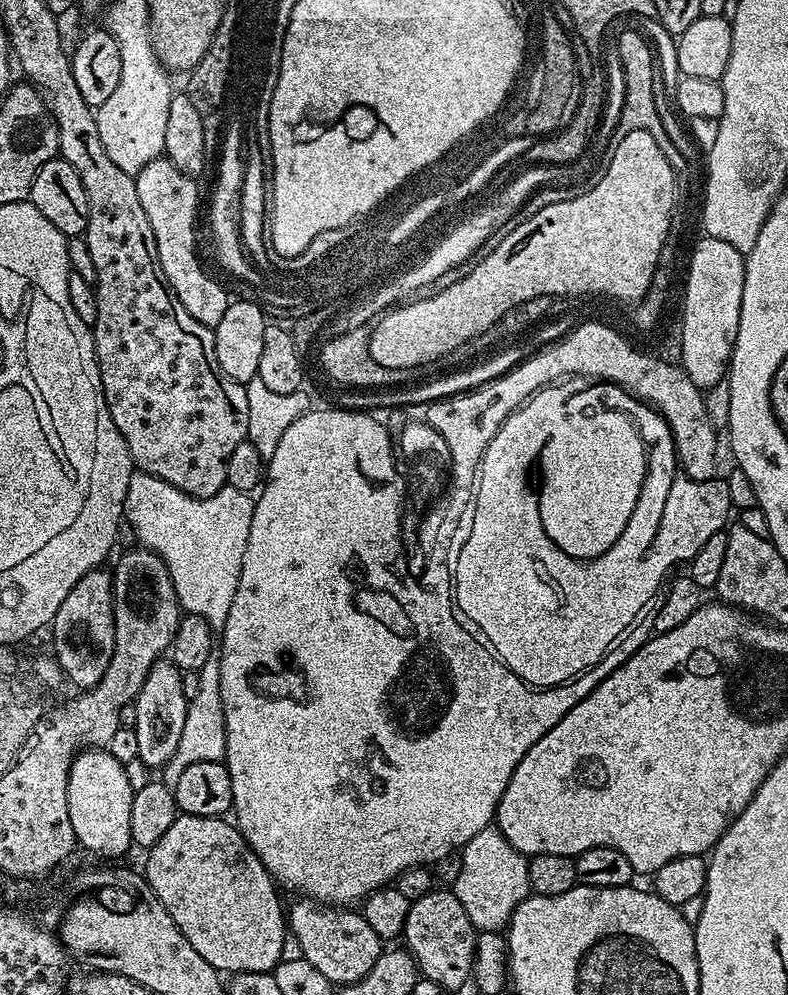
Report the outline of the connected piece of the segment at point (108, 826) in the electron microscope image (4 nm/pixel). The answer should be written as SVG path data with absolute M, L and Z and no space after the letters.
M85 750L74 758L66 790L70 806L70 826L74 826L76 843L96 856L120 856L133 847L130 834L130 806L133 790L125 765L107 750Z

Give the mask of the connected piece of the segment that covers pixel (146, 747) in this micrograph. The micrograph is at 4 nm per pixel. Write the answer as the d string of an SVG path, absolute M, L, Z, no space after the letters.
M167 659L156 661L133 701L135 706L134 732L138 738L138 758L152 770L162 768L173 756L188 713L188 700L182 689L180 669Z

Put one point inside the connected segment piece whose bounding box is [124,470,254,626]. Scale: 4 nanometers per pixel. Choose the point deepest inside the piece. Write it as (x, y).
(201, 538)

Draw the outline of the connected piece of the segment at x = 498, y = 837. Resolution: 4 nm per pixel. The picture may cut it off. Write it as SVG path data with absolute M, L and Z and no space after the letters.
M489 826L478 830L470 842L460 849L462 870L454 887L458 902L462 902L462 910L466 910L466 918L477 930L500 932L507 929L514 910L530 895L528 886L528 861L500 833L499 828Z

